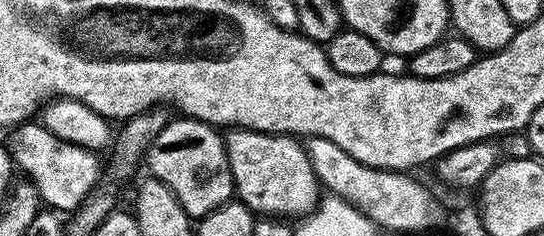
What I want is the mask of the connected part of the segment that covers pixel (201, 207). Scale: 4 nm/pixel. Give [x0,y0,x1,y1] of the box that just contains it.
[145,116,236,220]

